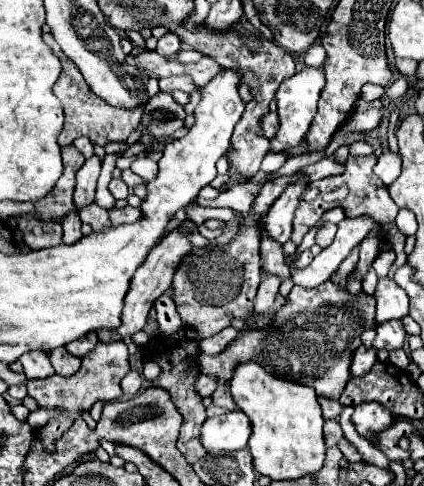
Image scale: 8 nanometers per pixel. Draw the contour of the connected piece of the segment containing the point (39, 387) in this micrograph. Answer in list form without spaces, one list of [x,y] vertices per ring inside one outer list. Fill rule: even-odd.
[[[99,342],[99,346],[95,348],[95,354],[89,354],[87,358],[83,358],[83,364],[79,368],[77,374],[63,378],[53,374],[51,378],[43,378],[43,380],[29,380],[27,388],[29,388],[29,396],[37,400],[39,406],[43,408],[63,408],[67,410],[67,418],[53,418],[47,426],[43,426],[43,430],[39,430],[39,436],[43,436],[47,446],[53,446],[53,440],[59,438],[67,426],[71,426],[71,422],[79,416],[77,412],[81,410],[89,410],[97,400],[117,400],[123,396],[121,392],[121,378],[131,370],[129,366],[129,354],[127,354],[127,346],[123,342],[113,342],[113,344],[103,344]]]

